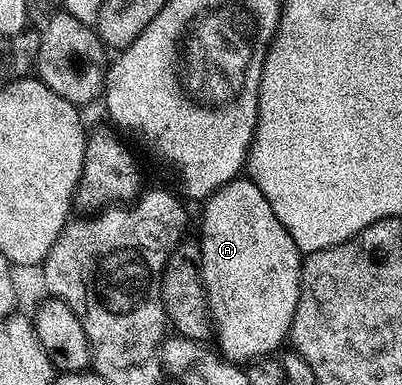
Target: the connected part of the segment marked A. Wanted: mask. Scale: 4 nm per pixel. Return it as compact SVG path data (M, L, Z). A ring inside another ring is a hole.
M246 176L234 178L231 182L226 182L224 186L220 186L210 198L206 199L203 210L203 238L199 242L201 248L201 264L199 271L203 274L203 288L207 294L207 308L209 311L209 319L213 327L213 338L219 341L218 349L221 351L222 357L226 361L236 364L251 364L256 360L266 359L282 342L288 341L291 325L293 324L293 316L297 308L297 300L299 299L299 272L301 269L301 255L297 244L293 244L293 236L289 236L289 232L285 232L285 228L281 224L281 220L277 220L277 216L273 216L273 208L269 208L269 200L265 200L265 196L261 196L261 188L257 188L257 184L253 184L251 179Z

